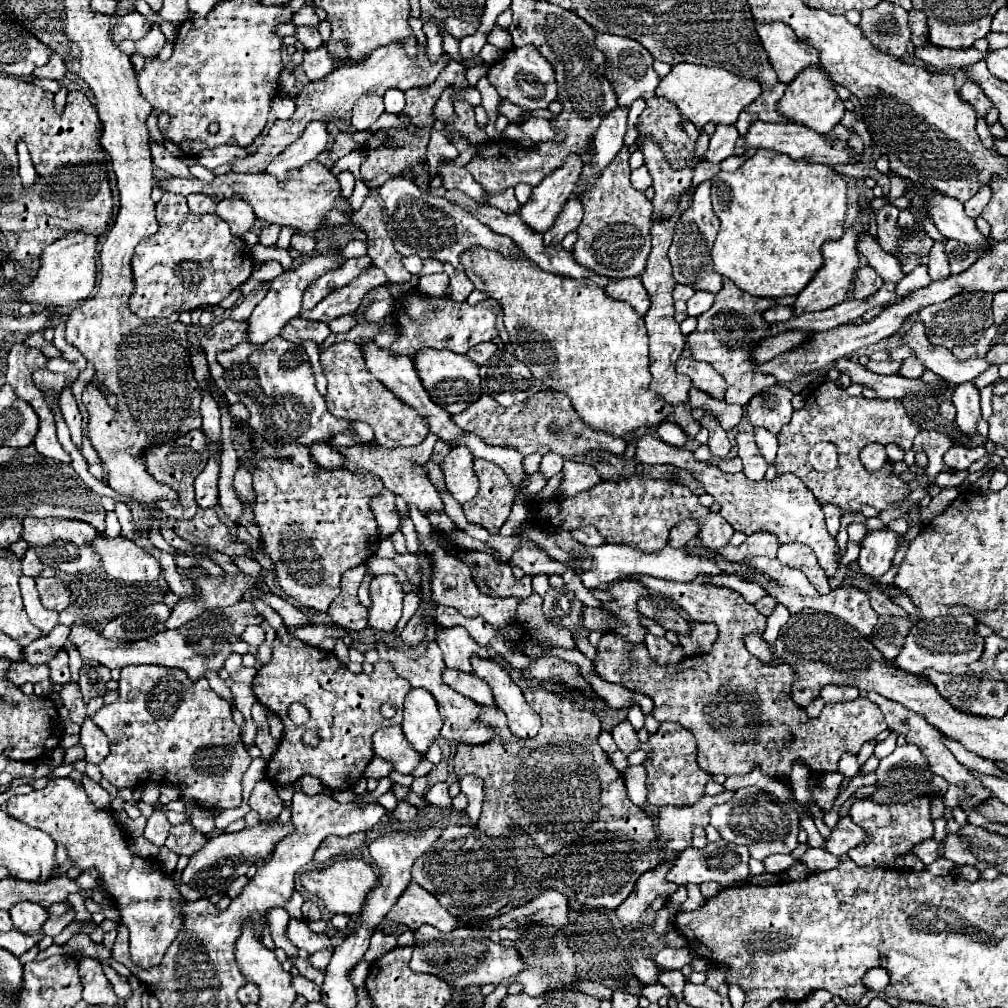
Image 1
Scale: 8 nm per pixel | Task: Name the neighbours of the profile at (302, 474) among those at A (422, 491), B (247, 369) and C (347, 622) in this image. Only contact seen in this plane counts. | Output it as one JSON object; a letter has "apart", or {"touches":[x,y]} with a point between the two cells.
{"A":{"touches":[365,472]},"B":{"touches":[272,442]},"C":{"touches":[340,584]}}

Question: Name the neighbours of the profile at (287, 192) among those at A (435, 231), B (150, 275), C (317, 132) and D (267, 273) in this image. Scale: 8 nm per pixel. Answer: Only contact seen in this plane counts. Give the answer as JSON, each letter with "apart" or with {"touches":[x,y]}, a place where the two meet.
{"A":"apart","B":{"touches":[176,193]},"C":{"touches":[287,170]},"D":"apart"}

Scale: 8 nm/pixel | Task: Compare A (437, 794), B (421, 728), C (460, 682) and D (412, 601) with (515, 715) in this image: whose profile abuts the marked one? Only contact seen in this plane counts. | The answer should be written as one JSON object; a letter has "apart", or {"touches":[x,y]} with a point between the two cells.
{"A":"apart","B":"apart","C":{"touches":[487,685]},"D":"apart"}

